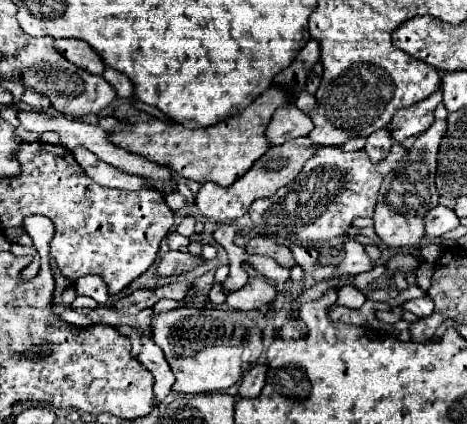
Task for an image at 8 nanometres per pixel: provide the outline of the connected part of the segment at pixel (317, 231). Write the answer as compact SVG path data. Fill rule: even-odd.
M395 141L385 159L373 163L365 149L359 151L343 151L341 147L319 147L313 157L305 163L301 173L295 177L291 185L281 187L273 197L257 199L249 207L249 217L253 221L253 231L263 237L273 237L277 243L293 245L295 241L313 241L313 239L341 239L345 259L341 261L334 276L343 273L357 275L369 271L373 267L369 255L363 245L355 239L347 237L347 229L353 227L353 221L359 217L373 217L373 209L377 203L377 193L383 179L397 169L401 157L405 157L407 149Z

